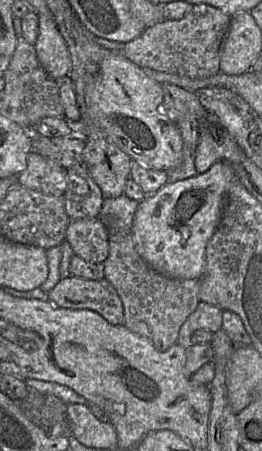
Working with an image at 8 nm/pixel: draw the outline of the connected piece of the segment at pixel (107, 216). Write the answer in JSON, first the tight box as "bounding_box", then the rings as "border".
{"bounding_box":[100,195,138,234],"border":[[[126,195],[103,199],[100,217],[108,228],[121,234],[131,233],[138,201]]]}

